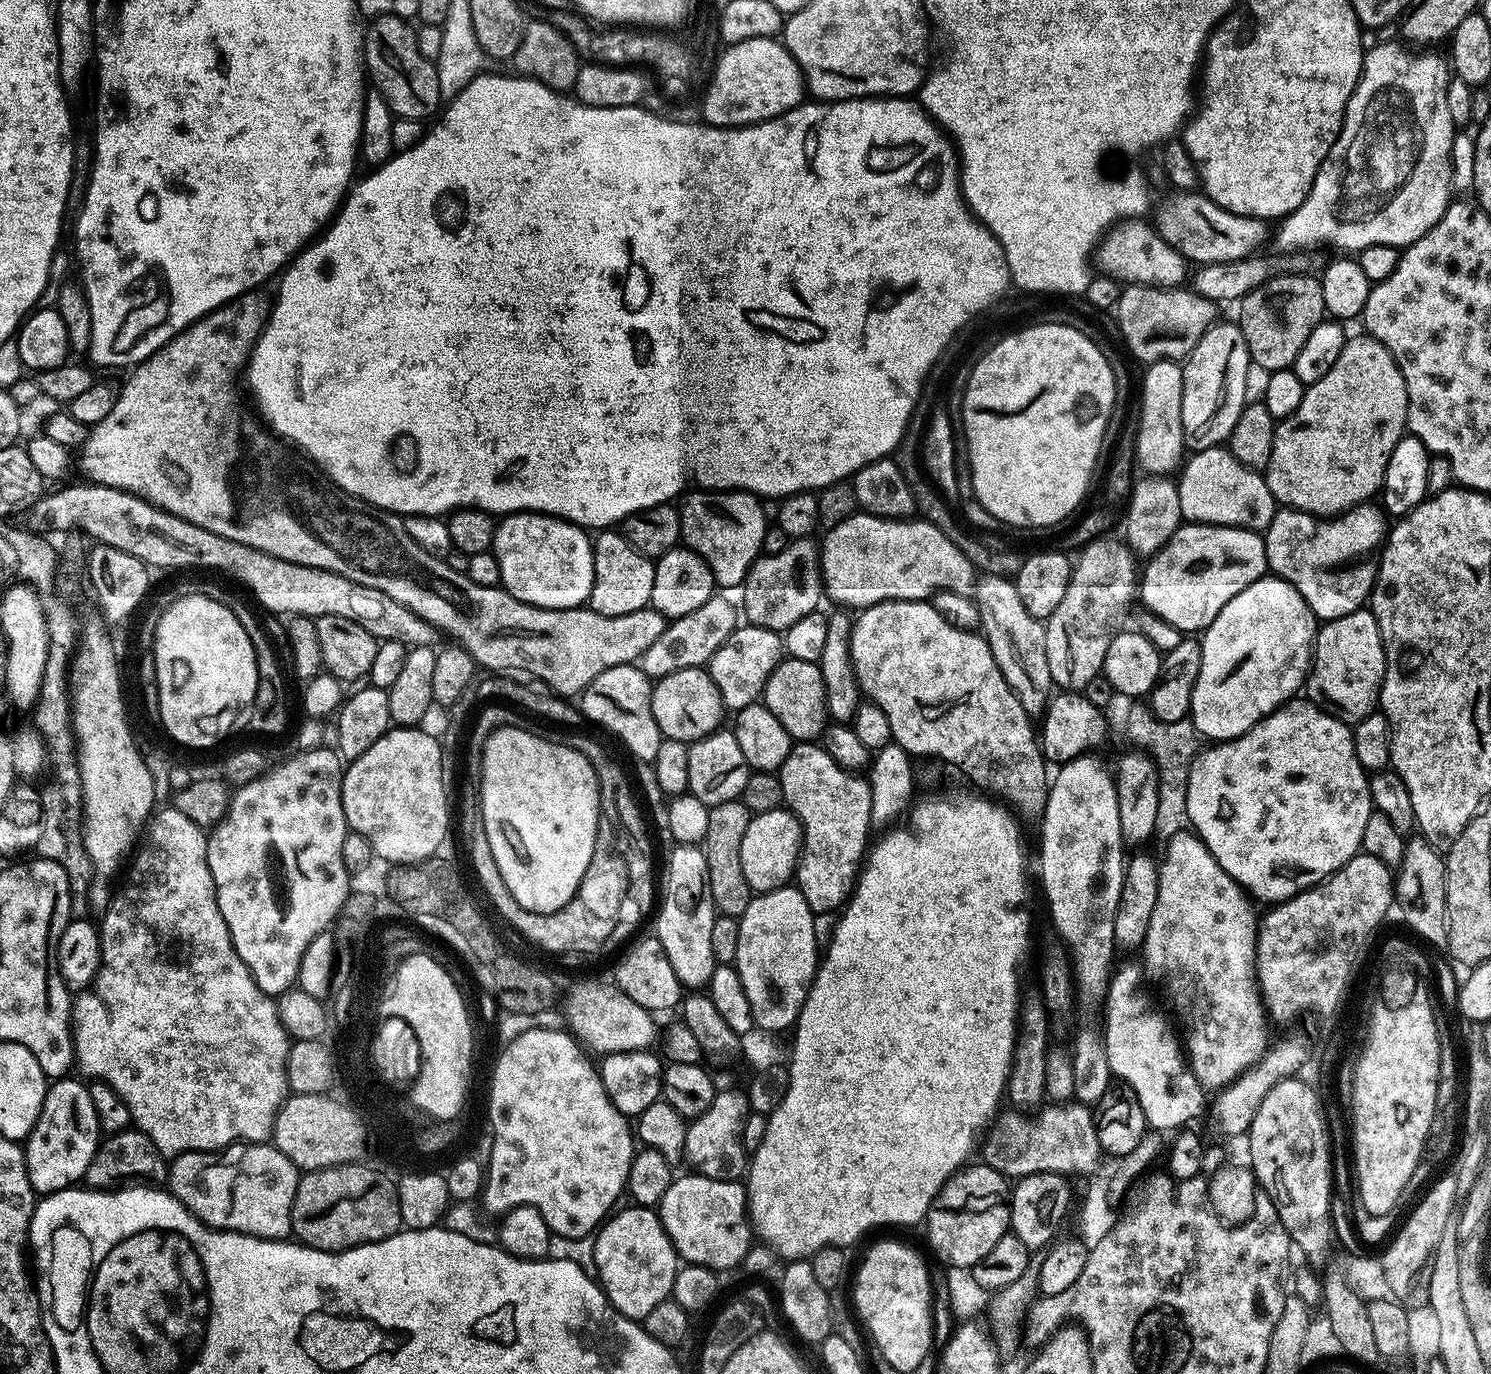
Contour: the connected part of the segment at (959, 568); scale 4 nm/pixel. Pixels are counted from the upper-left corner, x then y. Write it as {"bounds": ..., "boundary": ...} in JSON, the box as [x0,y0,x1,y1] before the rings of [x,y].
{"bounds":[819,510,978,610],"boundary":[[[863,510],[856,511],[846,522],[827,529],[824,541],[819,541],[820,577],[824,580],[827,599],[845,609],[863,610],[887,600],[928,600],[935,592],[953,592],[972,596],[978,579],[978,569],[934,526],[923,518],[893,518],[872,516]]]}

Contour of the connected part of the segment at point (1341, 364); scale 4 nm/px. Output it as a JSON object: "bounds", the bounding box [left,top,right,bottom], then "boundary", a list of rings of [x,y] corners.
{"bounds":[1263,334,1406,518],"boundary":[[[1359,334],[1345,339],[1342,354],[1330,366],[1330,371],[1318,382],[1307,385],[1302,402],[1292,416],[1279,421],[1274,434],[1274,446],[1270,450],[1270,462],[1263,469],[1264,481],[1270,486],[1277,505],[1297,508],[1299,512],[1309,512],[1312,516],[1331,518],[1341,512],[1348,512],[1360,504],[1367,504],[1372,495],[1384,487],[1386,466],[1394,446],[1404,435],[1406,422],[1406,382],[1400,377],[1398,362],[1372,336]]]}

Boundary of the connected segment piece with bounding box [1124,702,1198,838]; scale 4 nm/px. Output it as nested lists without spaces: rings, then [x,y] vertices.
[[[1136,702],[1128,712],[1128,721],[1124,728],[1133,740],[1133,745],[1147,752],[1158,770],[1158,818],[1156,832],[1167,838],[1185,831],[1189,827],[1186,810],[1186,786],[1190,778],[1190,766],[1198,755],[1196,740],[1198,733],[1191,719],[1178,722],[1162,722],[1152,713],[1151,707],[1144,702]]]

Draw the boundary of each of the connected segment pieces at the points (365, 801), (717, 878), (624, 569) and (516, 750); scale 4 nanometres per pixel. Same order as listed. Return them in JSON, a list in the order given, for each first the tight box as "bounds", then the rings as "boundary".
[{"bounds":[342,726,444,860],"boundary":[[[393,726],[388,729],[366,754],[351,761],[344,769],[342,782],[342,810],[351,831],[362,834],[370,842],[373,852],[384,852],[391,860],[416,860],[424,852],[436,848],[440,836],[444,836],[444,788],[440,788],[440,754],[434,750],[432,740],[427,740],[431,731],[420,726]]]},{"bounds":[702,799,754,918],"boundary":[[[743,799],[711,805],[708,813],[710,822],[706,826],[706,838],[702,847],[710,870],[710,894],[719,915],[739,918],[746,906],[750,906],[754,895],[746,882],[746,874],[742,874],[742,838],[746,835],[746,826],[750,826],[753,813],[749,812]]]},{"bounds":[590,530,655,616],"boundary":[[[604,530],[595,537],[592,545],[594,554],[594,586],[590,607],[598,614],[617,616],[618,614],[634,614],[634,610],[642,610],[652,603],[654,590],[655,563],[649,557],[634,550],[630,542],[616,530]]]},{"bounds":[478,726,602,914],"boundary":[[[524,726],[498,727],[485,740],[478,789],[481,818],[486,830],[486,839],[490,841],[490,854],[494,854],[494,862],[498,865],[498,871],[502,873],[502,882],[506,882],[506,890],[510,890],[510,894],[514,894],[514,902],[518,902],[518,906],[538,914],[550,914],[562,910],[562,906],[566,906],[566,902],[570,902],[570,898],[574,898],[574,894],[586,874],[586,866],[590,866],[590,858],[594,854],[594,838],[602,819],[599,778],[596,777],[594,766],[584,754],[572,747],[571,743],[555,744],[554,741],[547,740],[544,736],[535,736],[534,733],[527,732]]]}]

